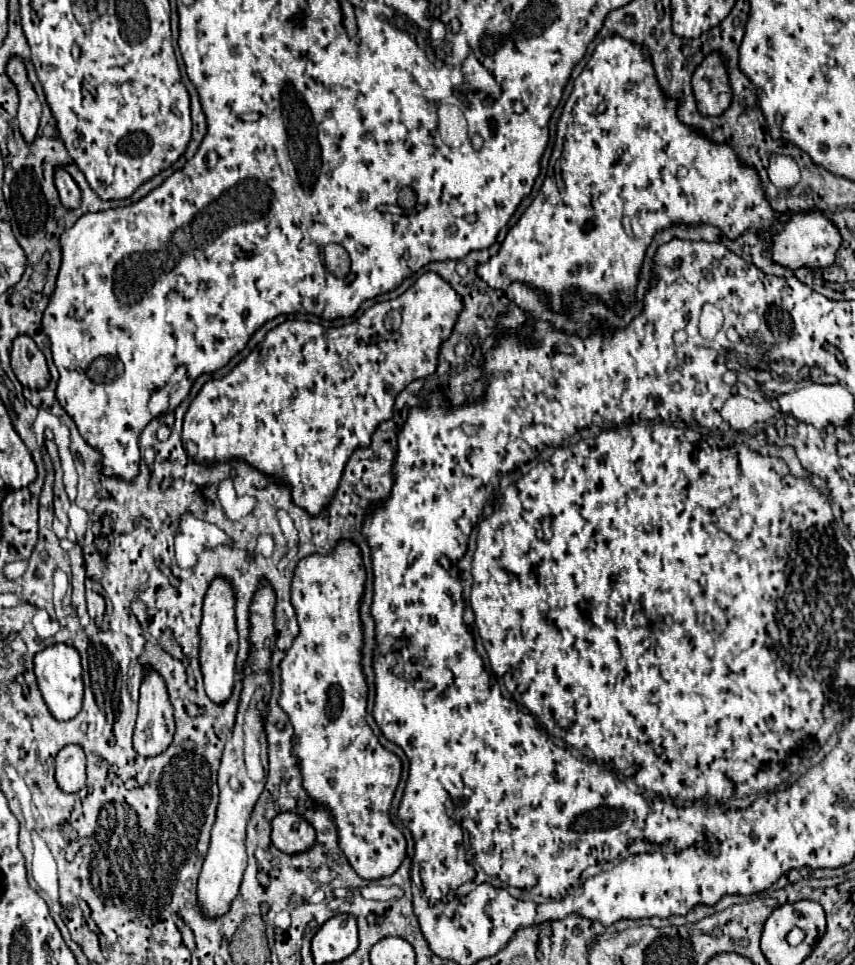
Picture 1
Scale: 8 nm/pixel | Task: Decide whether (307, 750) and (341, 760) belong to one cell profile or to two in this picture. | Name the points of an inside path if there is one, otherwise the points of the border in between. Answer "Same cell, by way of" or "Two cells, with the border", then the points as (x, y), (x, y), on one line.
Same cell, by way of (324, 758)

